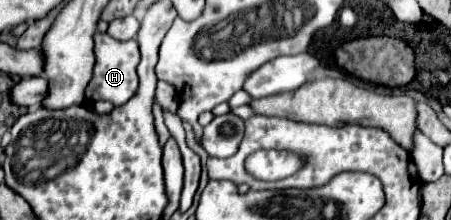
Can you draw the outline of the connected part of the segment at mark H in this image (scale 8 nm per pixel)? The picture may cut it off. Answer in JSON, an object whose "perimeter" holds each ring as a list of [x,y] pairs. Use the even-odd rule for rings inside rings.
{"perimeter":[[[97,33],[95,35],[95,67],[93,67],[93,77],[91,83],[87,85],[87,99],[99,101],[111,101],[113,105],[123,105],[131,95],[137,91],[137,73],[135,67],[139,65],[139,43],[133,41],[117,41],[109,37],[107,33]]]}

